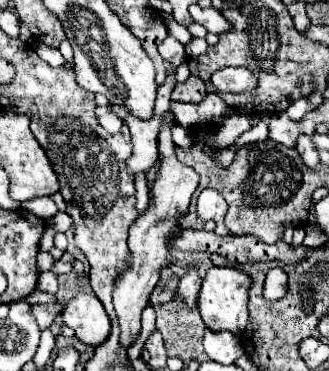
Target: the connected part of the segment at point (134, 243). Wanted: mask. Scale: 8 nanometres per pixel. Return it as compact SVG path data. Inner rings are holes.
M166 113L166 117L162 117L162 129L158 133L158 155L160 155L158 157L158 177L154 179L154 185L148 191L148 195L150 195L148 207L130 225L130 235L128 235L130 263L122 273L118 273L118 281L116 281L114 293L112 293L112 303L114 303L114 311L118 317L118 325L120 325L120 347L124 351L128 351L128 347L136 341L136 337L142 329L140 327L142 311L148 307L148 299L160 281L160 271L164 267L172 265L176 259L170 253L170 243L166 241L166 237L170 237L170 233L178 233L178 229L182 229L180 217L188 213L192 193L196 191L198 179L200 179L192 167L182 165L178 161L178 157L174 157L176 145L170 135L170 129L174 125L176 125L174 115Z

